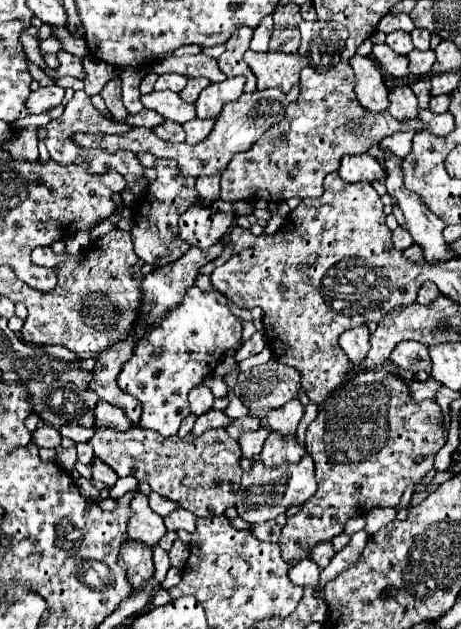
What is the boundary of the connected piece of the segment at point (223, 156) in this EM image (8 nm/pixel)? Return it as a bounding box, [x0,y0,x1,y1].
[73,87,299,177]

